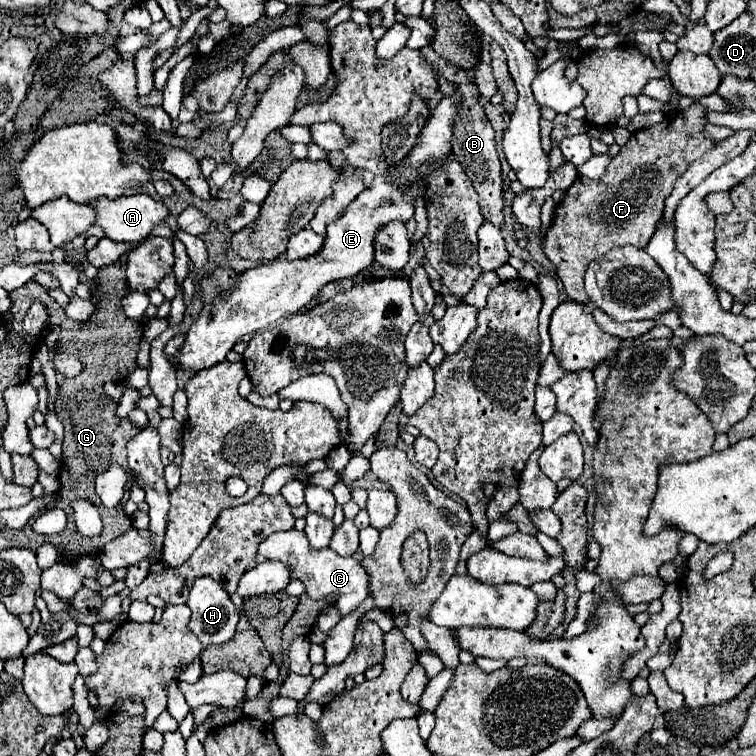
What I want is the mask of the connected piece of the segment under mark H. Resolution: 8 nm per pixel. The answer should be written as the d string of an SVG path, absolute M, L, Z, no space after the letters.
M211 577L195 579L187 605L191 609L189 629L197 639L209 645L227 643L237 629L237 609L229 599L229 593Z

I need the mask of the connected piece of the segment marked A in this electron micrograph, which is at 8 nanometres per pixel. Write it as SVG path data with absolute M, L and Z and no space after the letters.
M137 193L131 197L117 197L117 199L97 199L93 203L95 211L97 211L97 225L103 227L103 231L107 233L109 239L113 241L123 241L123 243L139 243L145 237L151 235L151 231L157 225L165 225L165 219L171 217L171 211L165 203L155 201L153 197L145 195L145 193Z

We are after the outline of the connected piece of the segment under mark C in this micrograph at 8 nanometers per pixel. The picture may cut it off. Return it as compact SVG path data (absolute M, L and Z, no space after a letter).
M289 529L271 533L267 539L259 545L259 555L269 561L281 561L287 567L291 567L291 577L299 579L305 585L305 593L319 601L319 599L335 599L335 607L339 609L341 617L347 617L353 613L361 601L367 597L367 573L359 565L355 557L341 557L331 549L319 549L311 551L309 541L303 531Z

